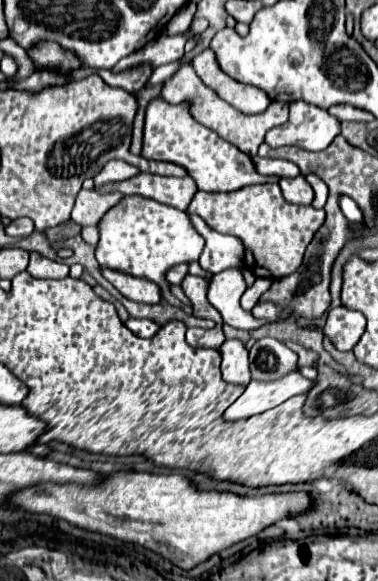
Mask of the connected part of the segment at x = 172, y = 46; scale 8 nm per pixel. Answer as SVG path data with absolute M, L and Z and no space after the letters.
M182 35L160 36L154 42L148 42L148 46L144 46L142 50L136 50L134 54L122 58L112 68L112 72L122 72L122 70L138 66L142 62L150 62L152 66L162 66L162 64L174 62L184 56L184 44L187 40L188 38Z

